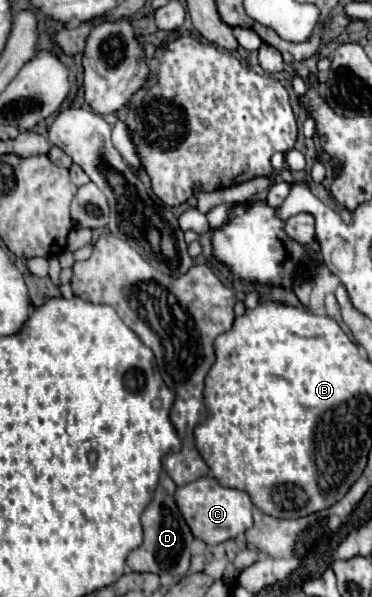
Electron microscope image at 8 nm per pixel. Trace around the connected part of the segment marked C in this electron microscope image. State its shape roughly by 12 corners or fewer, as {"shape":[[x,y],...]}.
{"shape":[[214,478],[176,490],[192,534],[220,544],[252,528],[252,500]]}

